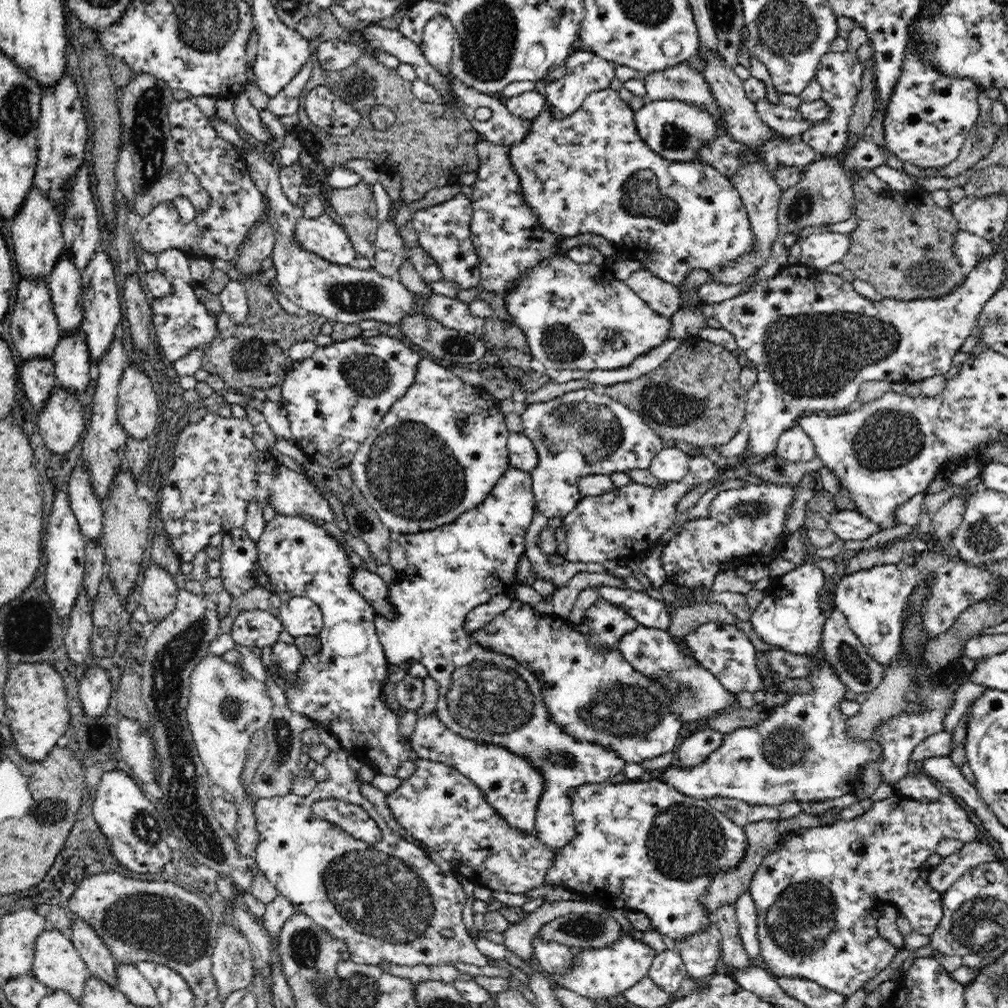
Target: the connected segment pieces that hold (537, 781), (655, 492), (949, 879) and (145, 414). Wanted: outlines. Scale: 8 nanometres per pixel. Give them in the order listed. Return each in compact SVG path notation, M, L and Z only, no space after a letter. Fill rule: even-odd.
M436 711L420 716L411 734L410 743L418 758L442 762L466 775L482 790L484 798L512 827L534 831L535 814L539 800L546 790L547 778L530 757L520 755L498 743L478 741L456 734L439 718Z
M695 455L689 462L688 474L676 482L664 482L648 486L631 481L628 486L612 487L604 494L584 495L580 502L563 518L566 533L567 553L570 562L598 562L625 558L641 560L654 549L657 540L674 524L676 504L690 490L700 484L715 480L721 472L714 462L704 456Z
M975 841L964 843L959 852L942 857L938 866L929 870L927 882L943 895L960 876L972 870L972 867L995 859L996 854L992 847Z
M138 364L124 369L116 402L118 421L128 435L140 440L152 434L158 420L158 400L150 377Z

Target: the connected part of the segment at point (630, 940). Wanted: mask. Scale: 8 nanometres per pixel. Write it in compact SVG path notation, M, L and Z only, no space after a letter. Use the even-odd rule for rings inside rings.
M623 933L613 946L604 948L578 949L570 948L575 955L578 966L574 966L571 972L560 976L556 973L549 975L551 982L562 988L566 988L576 994L589 999L612 998L632 988L636 982L640 982L644 975L648 974L656 951L642 939L635 939L630 934Z

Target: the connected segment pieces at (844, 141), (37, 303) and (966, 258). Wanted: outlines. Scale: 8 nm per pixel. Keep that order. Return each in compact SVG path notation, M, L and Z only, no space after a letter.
M826 51L821 56L814 78L818 78L818 82L820 82L822 87L820 100L824 101L825 106L829 108L829 114L800 135L806 145L812 148L816 154L824 157L837 157L840 152L844 151L845 146L852 146L853 137L849 132L849 122L853 115L856 97L863 86L864 69L862 64L856 60L856 54L850 54L850 52L832 54L832 52Z
M21 278L16 290L16 302L10 312L10 328L14 348L18 350L22 362L30 359L50 357L62 335L58 327L58 319L52 307L52 297L46 280L24 280Z
M958 230L953 238L953 254L965 269L972 269L980 262L988 260L996 252L996 248L991 241L981 236Z

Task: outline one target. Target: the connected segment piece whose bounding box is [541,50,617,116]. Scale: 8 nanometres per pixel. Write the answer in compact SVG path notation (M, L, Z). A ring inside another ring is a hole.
M573 51L565 61L566 75L552 82L544 82L541 85L543 94L546 97L550 109L558 109L562 114L568 116L576 112L577 107L582 106L584 99L597 90L606 90L614 78L617 64L614 61L598 57L592 51Z

